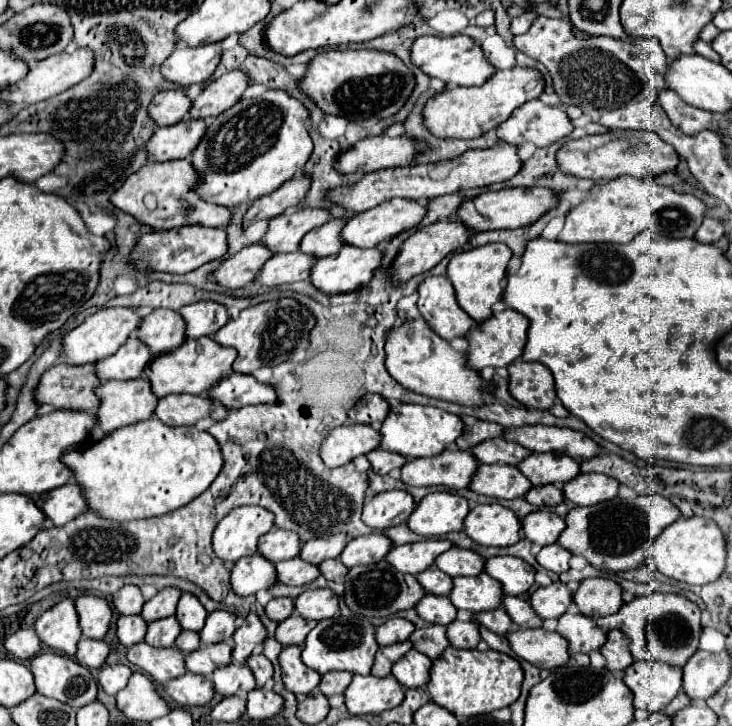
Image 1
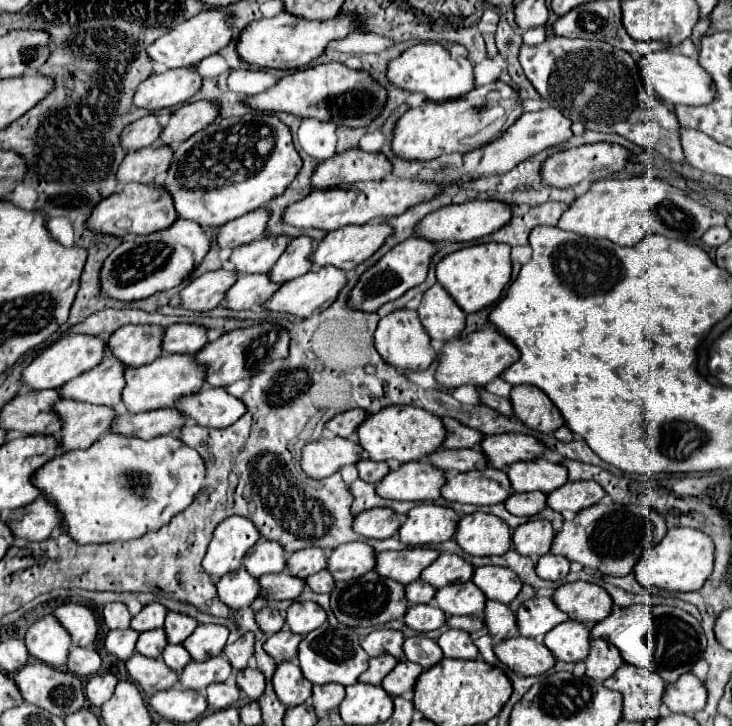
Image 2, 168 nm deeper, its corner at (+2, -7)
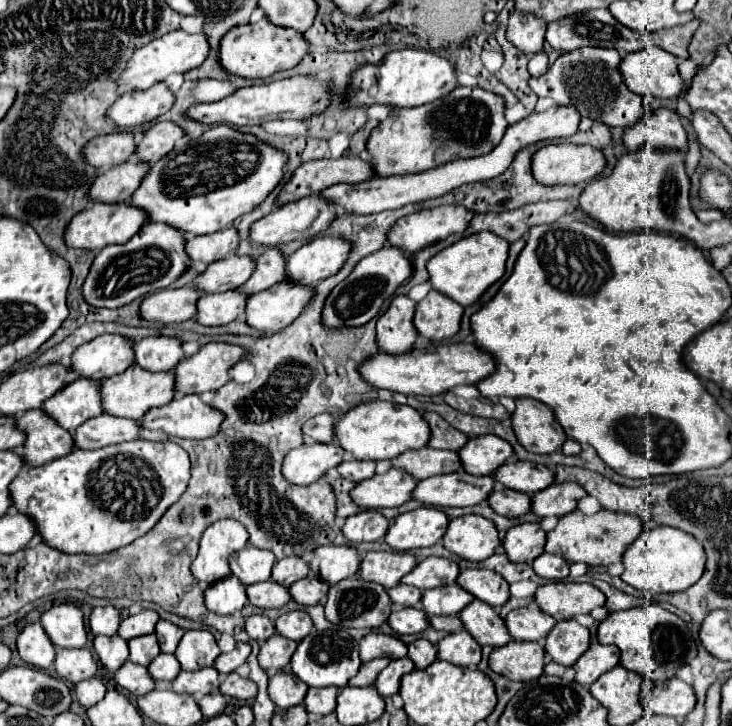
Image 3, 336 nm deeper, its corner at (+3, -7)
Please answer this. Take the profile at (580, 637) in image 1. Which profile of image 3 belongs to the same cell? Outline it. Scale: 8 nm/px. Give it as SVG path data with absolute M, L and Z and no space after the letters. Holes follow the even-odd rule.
M576 620L556 622L548 632L544 642L544 652L562 666L572 666L590 646L588 628L580 626Z

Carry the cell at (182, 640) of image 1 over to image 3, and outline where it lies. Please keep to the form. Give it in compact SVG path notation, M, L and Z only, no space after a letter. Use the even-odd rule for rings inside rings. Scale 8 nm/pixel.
M158 654L148 666L148 674L152 676L154 682L174 680L174 676L178 676L178 672L180 672L180 664L174 658L174 654Z

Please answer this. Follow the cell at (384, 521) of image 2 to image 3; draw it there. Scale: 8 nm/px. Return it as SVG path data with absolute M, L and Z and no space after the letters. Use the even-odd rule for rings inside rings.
M366 510L354 516L348 516L342 534L350 542L374 542L378 538L384 538L388 532L388 520L378 510Z

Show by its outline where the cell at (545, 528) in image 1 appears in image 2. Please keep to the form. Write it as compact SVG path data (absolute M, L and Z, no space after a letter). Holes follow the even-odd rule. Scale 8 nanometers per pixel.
M529 520L513 530L513 546L523 556L543 556L551 550L555 530L549 520Z

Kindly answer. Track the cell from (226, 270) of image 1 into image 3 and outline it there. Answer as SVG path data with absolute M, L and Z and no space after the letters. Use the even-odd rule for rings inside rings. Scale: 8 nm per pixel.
M166 288L146 296L140 304L140 318L148 322L174 324L196 316L196 302L200 292L196 288Z

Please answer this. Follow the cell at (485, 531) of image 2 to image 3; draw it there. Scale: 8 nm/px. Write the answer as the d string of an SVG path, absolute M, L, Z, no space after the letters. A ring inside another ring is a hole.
M468 514L450 520L442 542L448 552L472 562L480 562L494 554L494 550L500 546L500 536L490 520Z

